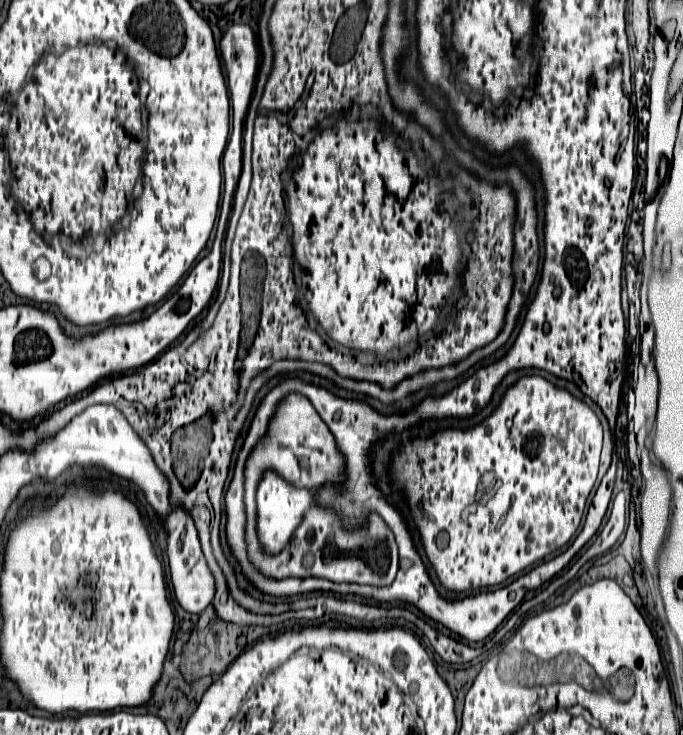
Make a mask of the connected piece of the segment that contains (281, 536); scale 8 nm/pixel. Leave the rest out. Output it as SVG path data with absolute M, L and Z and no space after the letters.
M267 473L267 477L263 477L257 489L257 531L267 553L279 553L279 549L287 545L293 529L297 529L303 513L309 509L309 503L311 499L305 489L295 489L287 485L281 477L275 477L275 473Z

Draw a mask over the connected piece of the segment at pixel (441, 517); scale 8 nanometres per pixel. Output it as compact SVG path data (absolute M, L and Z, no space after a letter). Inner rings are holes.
M533 375L533 377L521 377L521 379L519 379L519 381L517 381L517 383L515 383L515 385L513 385L513 387L511 387L511 389L509 389L509 391L507 391L507 393L505 393L505 397L503 397L503 399L501 399L501 403L499 403L499 407L497 407L497 411L495 411L495 413L493 413L493 415L491 415L491 417L489 417L489 419L485 419L485 427L483 427L483 425L479 425L479 427L475 427L475 429L468 429L468 430L460 430L460 429L456 429L456 428L447 428L447 429L444 429L444 430L440 430L440 431L437 431L437 432L435 432L435 433L433 433L433 434L432 434L432 435L430 435L430 436L427 436L427 439L417 439L417 441L413 441L413 443L407 443L407 445L405 445L405 447L401 447L401 451L399 451L399 453L397 453L397 455L395 455L395 459L393 459L393 465L391 465L391 477L393 477L393 483L395 483L395 487L399 487L399 489L401 489L401 491L403 491L403 493L405 493L405 495L407 495L407 501L409 501L409 507L411 507L411 511L413 511L413 517L415 517L415 523L417 523L417 527L419 527L419 533L421 533L421 541L423 541L423 547L425 547L425 553L427 553L427 557L429 557L429 561L431 561L431 565L433 565L433 569L435 569L435 571L437 571L437 577L439 577L439 581L441 581L441 583L443 583L443 587L447 587L447 589L453 589L453 591L467 591L467 589L479 589L479 587L493 587L493 585L499 585L499 583L503 583L503 581L505 581L505 579L509 579L509 575L515 575L515 573L519 573L519 571L523 571L523 569L525 569L525 567L529 567L529 565L533 565L533 563L535 563L535 561L539 561L539 559L543 559L543 557L547 557L547 555L551 555L551 553L555 553L555 551L557 551L557 549L561 549L561 547L563 547L563 545L567 545L567 543L569 543L569 539L571 539L571 537L573 537L573 535L575 535L575 531L577 531L577 527L579 527L579 523L581 523L581 515L583 515L583 509L585 509L585 505L586 505L586 501L587 501L587 498L588 498L588 496L589 496L589 493L591 493L591 489L593 489L593 485L595 485L595 479L597 479L597 469L599 469L599 453L601 453L601 441L603 441L603 431L601 431L601 425L599 425L599 419L597 419L597 415L595 415L595 413L593 413L593 411L591 411L591 409L589 409L589 407L587 407L587 405L585 405L585 403L583 403L583 401L579 401L579 399L575 399L575 397L573 397L573 395L571 395L571 393L569 393L569 391L565 391L565 389L557 389L557 387L555 387L555 385L551 385L551 383L549 383L549 381L547 381L547 379L543 379L543 377L537 377L537 375ZM487 471L491 471L491 473L493 473L493 475L495 475L495 481L493 481L493 487L491 487L491 497L489 497L489 499L487 499L487 503L485 503L485 504L484 504L484 501L482 501L482 502L481 502L481 503L479 503L479 499L481 499L481 495L483 495L483 493L489 493L489 491L485 491L485 489L483 489L483 491L481 491L481 489L479 489L479 483L481 483L481 477L483 477L483 475L485 475L485 473L487 473ZM477 503L479 503L479 505L478 505L478 506L477 506L477 509L475 509L475 511L473 511L473 513L469 513L469 515L467 515L467 519L463 519L463 513L465 513L465 511L467 511L467 507L471 507L471 505L477 505ZM417 505L421 505L421 507L423 507L423 511L425 511L425 513L421 513L421 515L423 515L423 517L421 517L421 519L419 519L419 517L417 517L417 515L419 515L419 511L417 511ZM441 531L445 531L445 533L447 533L447 535L449 535L449 543L447 543L447 547L443 547L443 549L441 549L441 547L437 547L437 535L439 535L439 533L441 533Z

